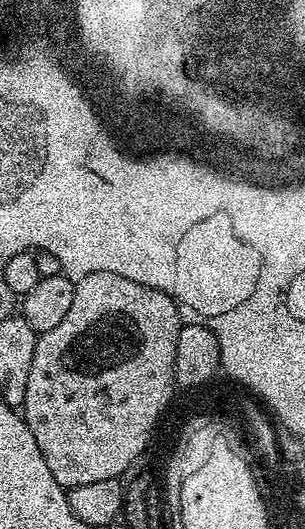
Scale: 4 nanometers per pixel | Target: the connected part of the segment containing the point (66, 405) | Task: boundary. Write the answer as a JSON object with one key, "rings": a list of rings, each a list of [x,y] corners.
{"rings":[[[95,271],[84,275],[75,280],[75,285],[74,302],[70,304],[65,319],[55,329],[36,336],[34,361],[30,365],[30,381],[26,381],[26,397],[22,408],[22,418],[30,433],[34,433],[38,449],[42,449],[46,469],[50,469],[50,473],[54,473],[54,481],[58,481],[58,485],[66,489],[78,485],[94,485],[94,481],[120,479],[123,471],[147,449],[160,414],[169,410],[166,395],[174,395],[162,393],[162,381],[154,381],[154,367],[146,367],[144,361],[126,363],[120,369],[98,377],[82,377],[66,371],[66,367],[62,365],[66,343],[80,329],[80,319],[86,317],[86,313],[90,317],[90,313],[96,311],[96,303],[116,303],[116,299],[164,299],[168,296],[150,285],[130,281],[130,277],[109,271]]]}

